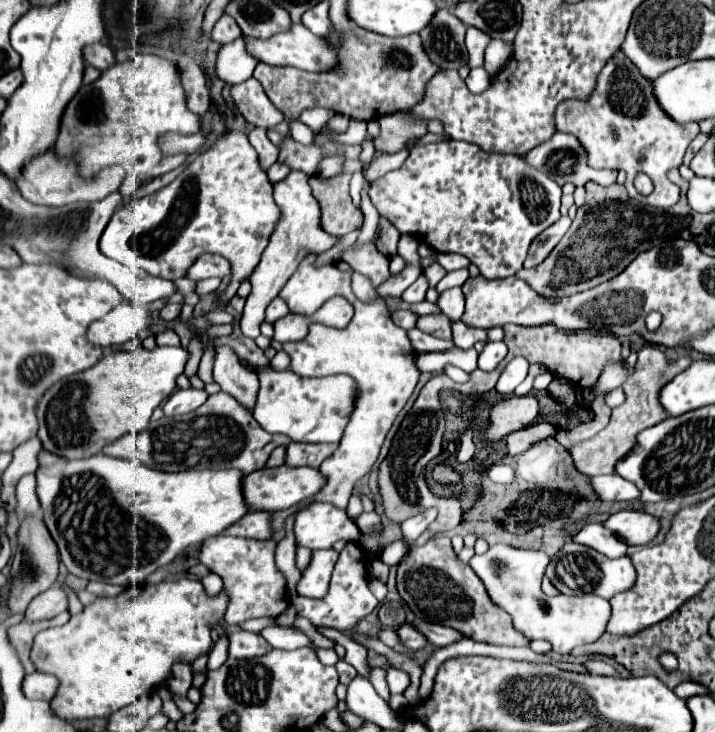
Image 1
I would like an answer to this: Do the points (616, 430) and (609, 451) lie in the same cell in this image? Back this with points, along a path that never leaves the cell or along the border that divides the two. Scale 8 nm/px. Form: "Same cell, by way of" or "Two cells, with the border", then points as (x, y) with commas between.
Same cell, by way of (605, 438)

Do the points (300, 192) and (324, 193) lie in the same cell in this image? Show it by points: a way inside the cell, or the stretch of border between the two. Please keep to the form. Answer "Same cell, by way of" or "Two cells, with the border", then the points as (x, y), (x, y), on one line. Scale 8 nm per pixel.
Two cells, with the border (310, 176), (309, 185), (312, 187), (312, 194), (320, 205), (323, 229), (326, 229), (327, 233), (332, 233), (341, 238)

